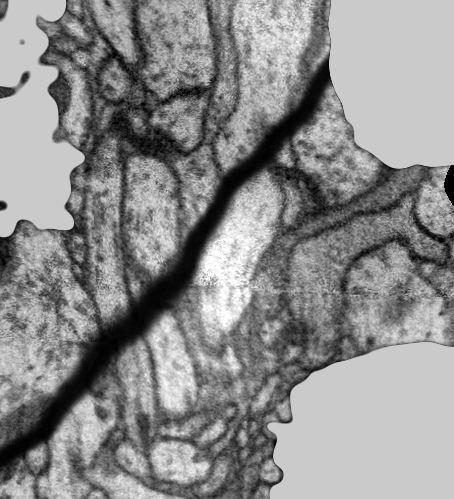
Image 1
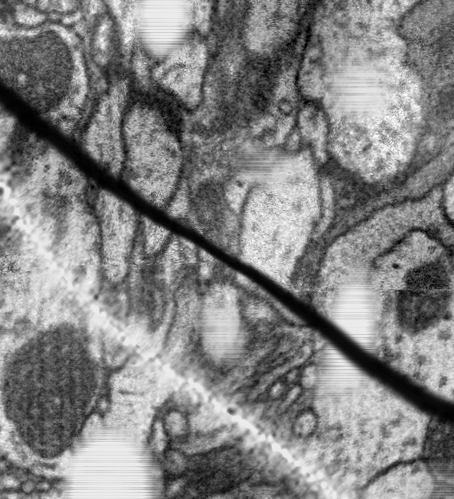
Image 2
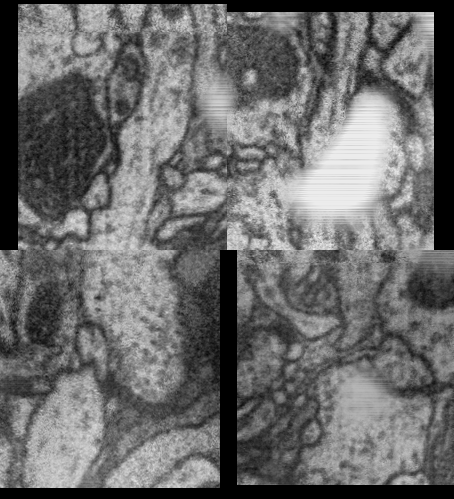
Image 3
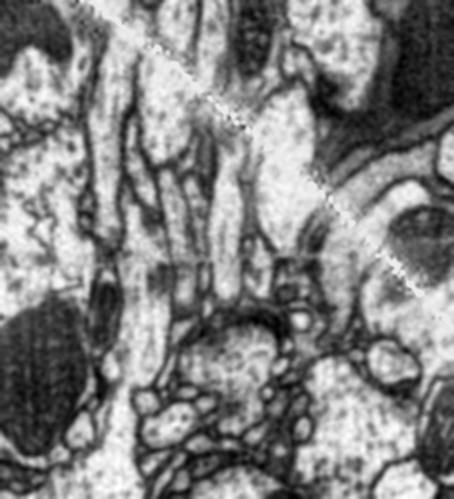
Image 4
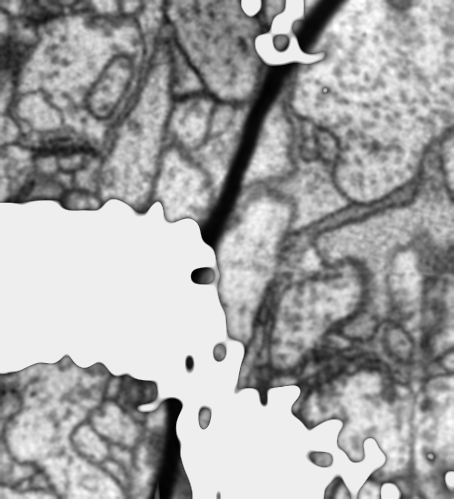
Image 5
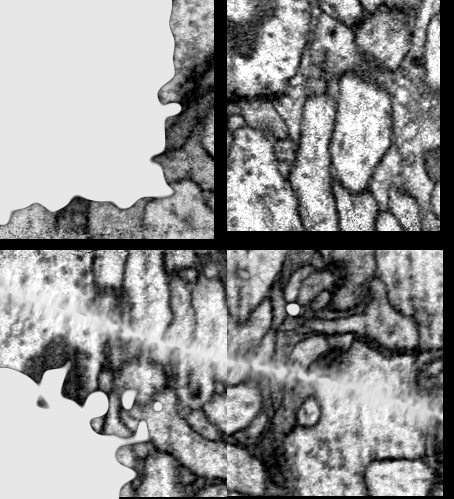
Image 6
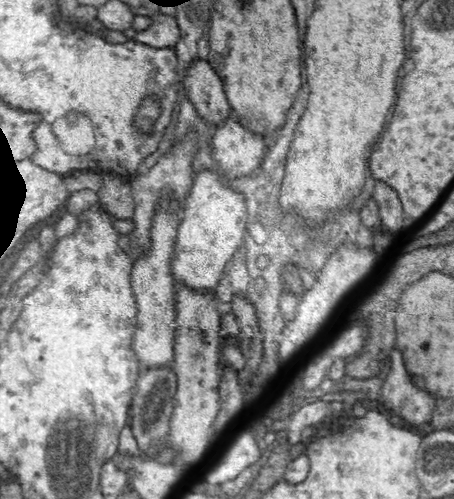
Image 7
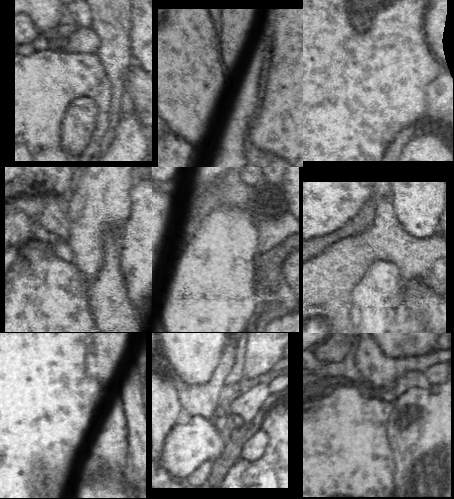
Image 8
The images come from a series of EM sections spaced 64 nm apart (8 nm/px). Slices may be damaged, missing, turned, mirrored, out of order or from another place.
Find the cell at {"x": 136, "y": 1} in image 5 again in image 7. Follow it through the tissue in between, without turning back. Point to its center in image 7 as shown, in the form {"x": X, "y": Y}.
{"x": 164, "y": 34}

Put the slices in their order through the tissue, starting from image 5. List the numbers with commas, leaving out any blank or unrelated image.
5, 8, 7, 6, 1, 2, 3, 4

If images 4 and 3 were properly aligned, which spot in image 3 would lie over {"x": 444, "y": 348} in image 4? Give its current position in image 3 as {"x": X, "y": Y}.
{"x": 453, "y": 362}

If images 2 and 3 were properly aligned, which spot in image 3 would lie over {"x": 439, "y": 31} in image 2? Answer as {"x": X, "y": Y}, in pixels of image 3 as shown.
{"x": 215, "y": 267}

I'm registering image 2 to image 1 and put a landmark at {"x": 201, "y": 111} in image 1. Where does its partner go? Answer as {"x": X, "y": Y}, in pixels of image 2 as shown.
{"x": 198, "y": 72}

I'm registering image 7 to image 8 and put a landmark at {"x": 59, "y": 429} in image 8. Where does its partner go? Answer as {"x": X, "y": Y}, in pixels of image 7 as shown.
{"x": 93, "y": 415}

